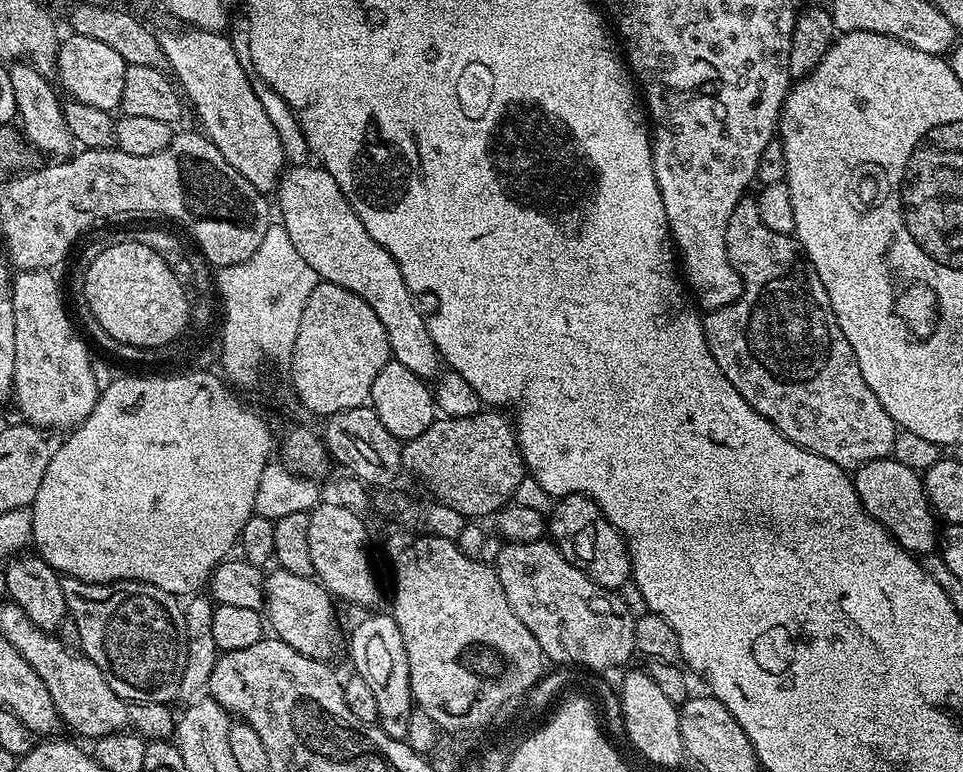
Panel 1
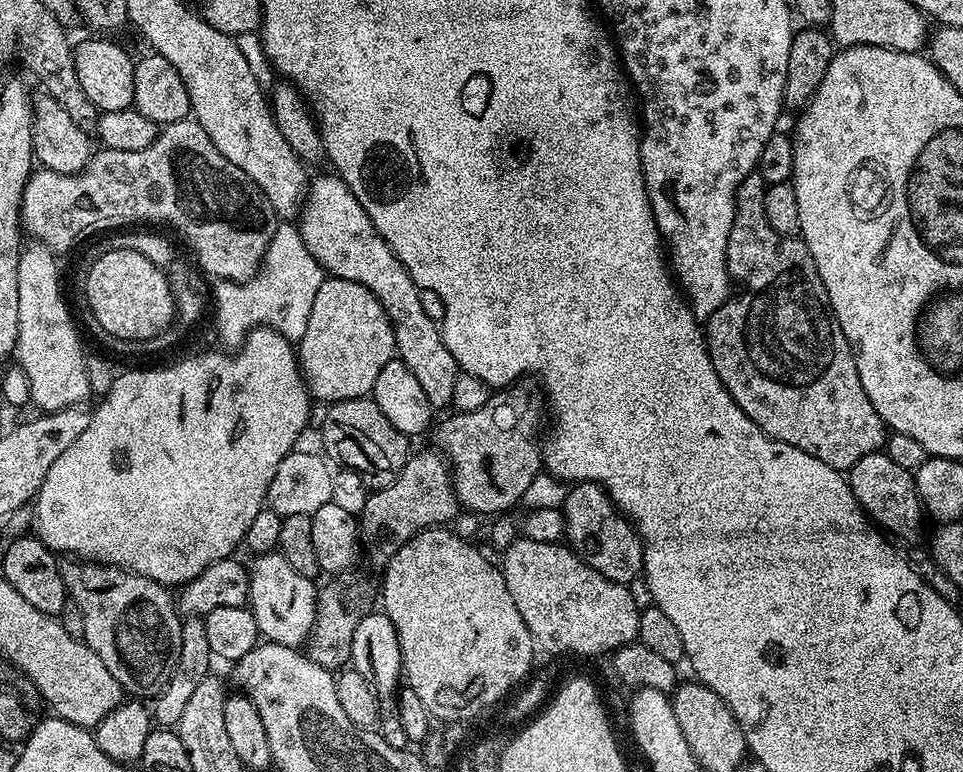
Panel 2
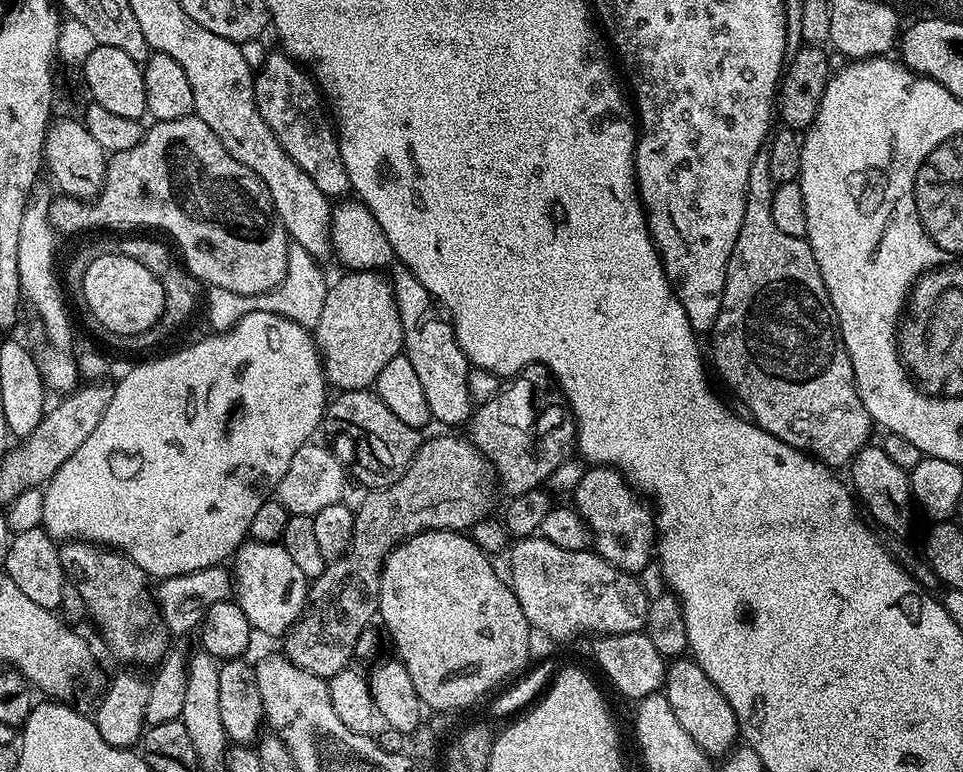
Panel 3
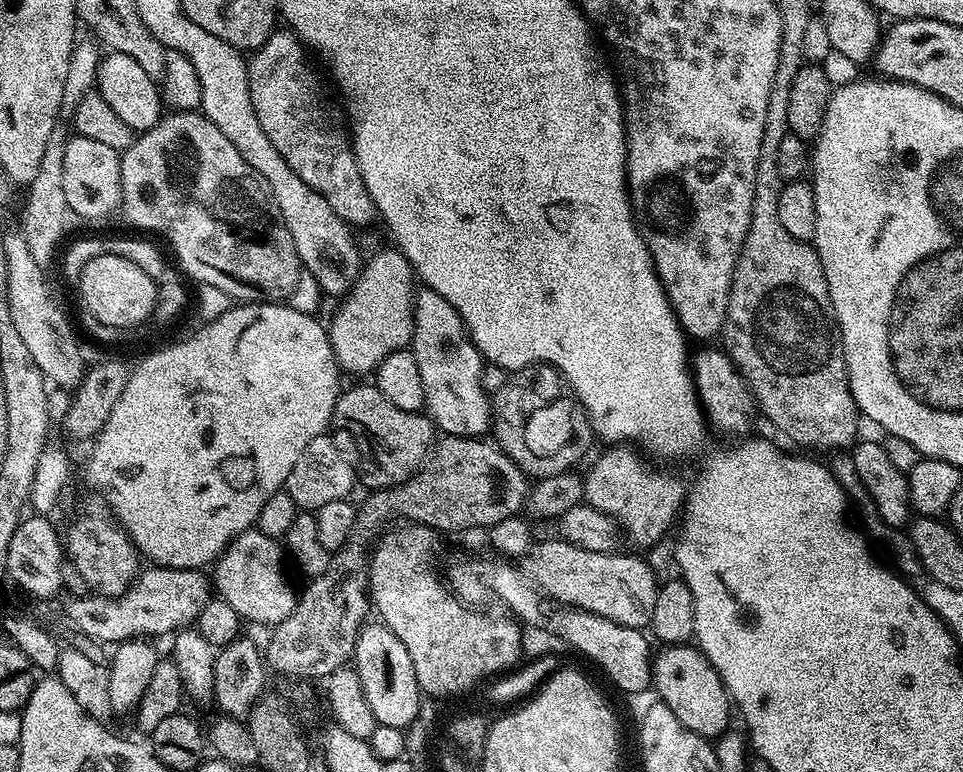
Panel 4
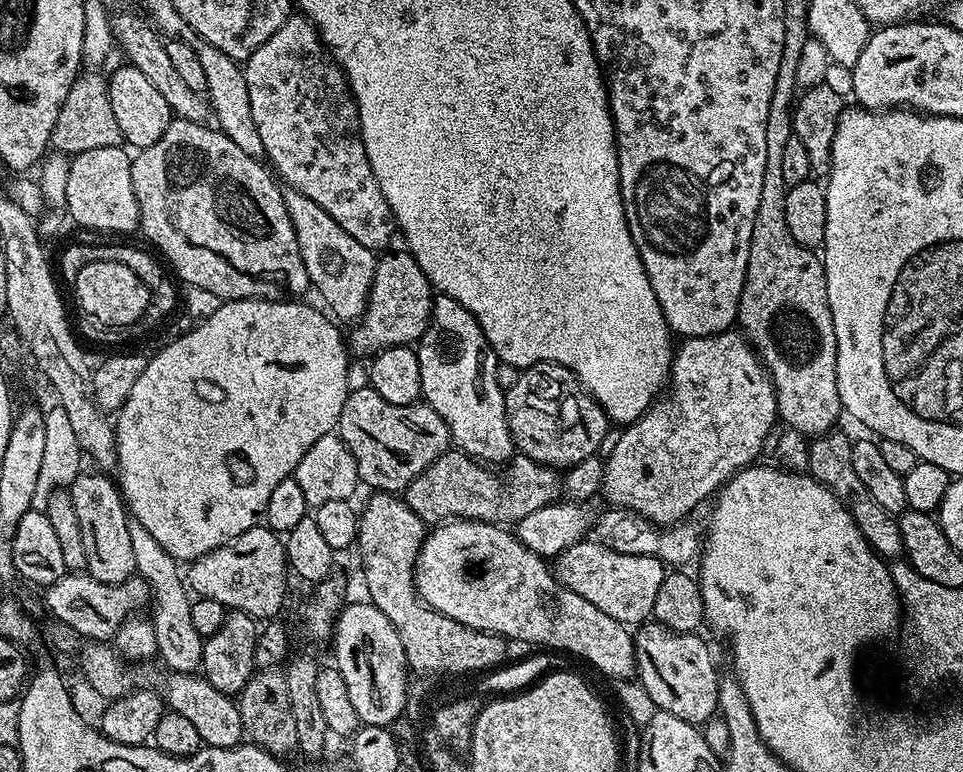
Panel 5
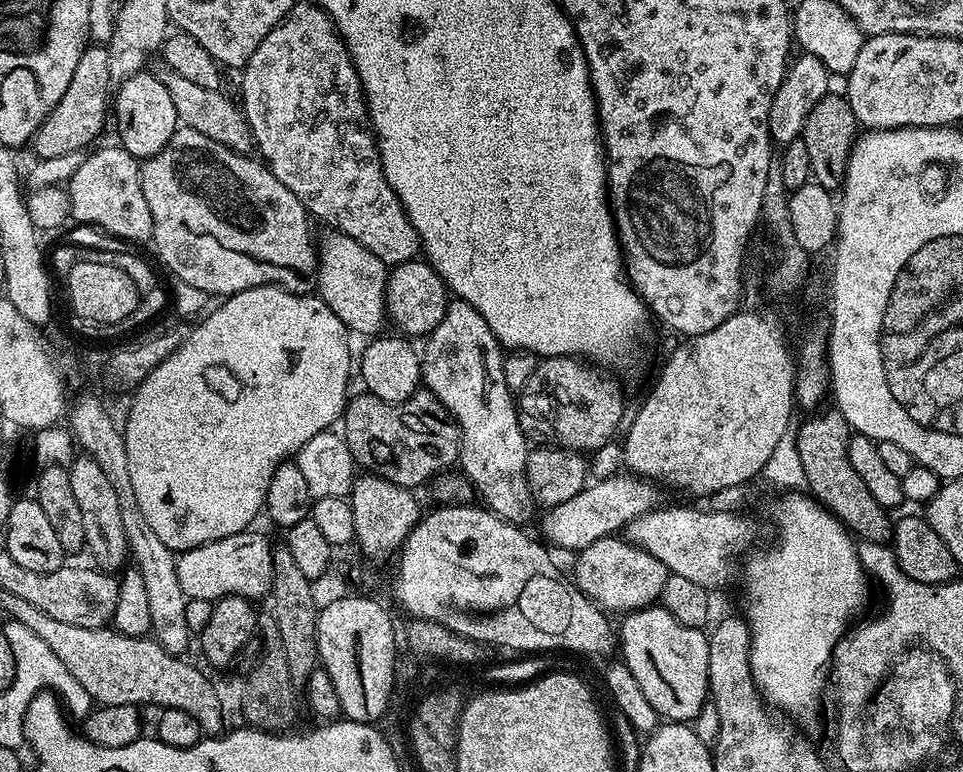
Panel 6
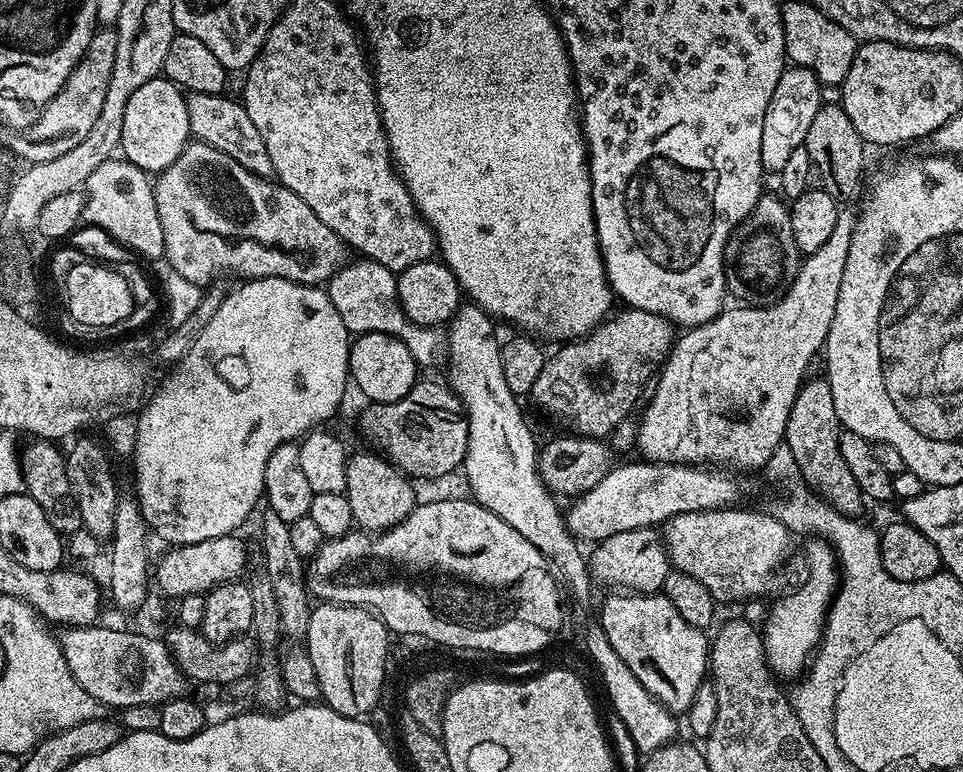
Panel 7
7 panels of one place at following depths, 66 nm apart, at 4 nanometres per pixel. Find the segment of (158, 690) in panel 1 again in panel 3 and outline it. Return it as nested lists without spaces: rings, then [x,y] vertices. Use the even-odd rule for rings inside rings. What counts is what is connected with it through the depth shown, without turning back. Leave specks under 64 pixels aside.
[[[65,540],[59,545],[60,565],[64,568],[65,577],[78,590],[82,602],[86,602],[88,616],[100,623],[100,632],[108,643],[108,648],[121,660],[124,666],[140,666],[136,664],[152,664],[156,666],[163,661],[170,651],[168,639],[170,633],[160,616],[159,607],[150,595],[150,588],[144,583],[150,580],[147,572],[143,572],[138,565],[122,552],[109,550],[107,547],[91,543],[87,540]]]

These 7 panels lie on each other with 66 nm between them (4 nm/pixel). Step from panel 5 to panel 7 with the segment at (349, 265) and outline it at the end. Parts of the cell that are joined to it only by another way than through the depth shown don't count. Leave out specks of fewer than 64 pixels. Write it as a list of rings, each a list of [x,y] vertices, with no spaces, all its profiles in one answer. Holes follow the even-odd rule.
[[[367,258],[357,261],[357,264],[345,263],[326,281],[328,297],[334,310],[338,310],[338,318],[342,318],[342,326],[346,326],[349,334],[377,332],[397,336],[421,369],[430,367],[439,356],[441,359],[445,333],[439,327],[422,328],[408,321],[396,297],[397,273]]]

